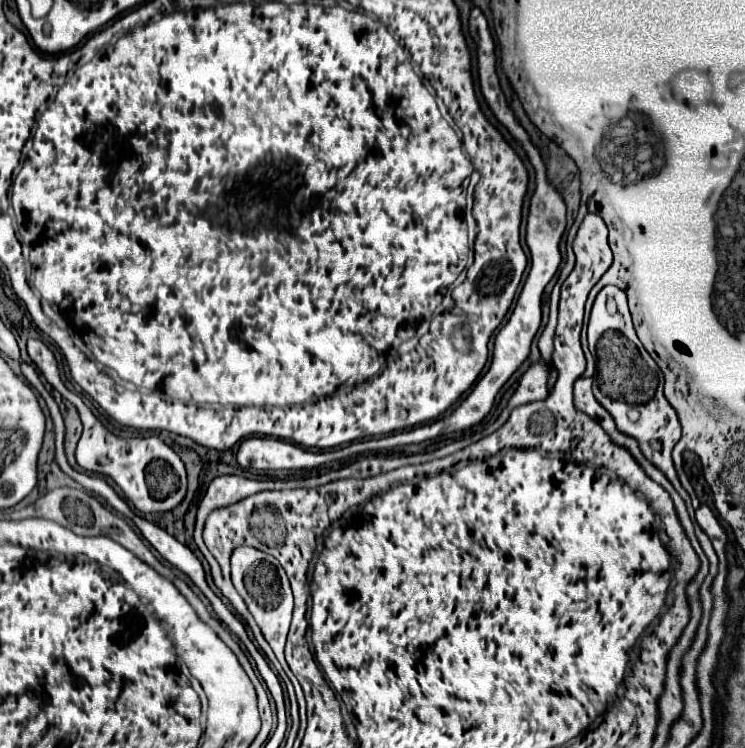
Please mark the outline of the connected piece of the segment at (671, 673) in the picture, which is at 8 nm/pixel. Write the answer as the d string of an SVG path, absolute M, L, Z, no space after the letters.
M698 595L688 597L688 607L690 607L690 621L684 627L682 635L678 637L676 645L670 649L668 659L666 659L666 681L664 681L664 691L658 699L658 723L656 731L660 729L670 729L672 721L676 721L682 713L682 699L680 699L680 685L678 685L678 673L680 673L680 659L686 653L686 649L692 643L692 637L696 633L698 621L700 621L700 601Z

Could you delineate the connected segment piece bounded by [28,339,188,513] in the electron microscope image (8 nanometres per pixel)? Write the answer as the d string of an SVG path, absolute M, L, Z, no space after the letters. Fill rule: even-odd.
M28 339L28 355L36 363L36 367L42 371L46 381L56 391L60 391L62 397L66 397L80 413L80 419L82 419L82 425L84 425L82 437L78 439L78 445L76 445L76 463L80 465L80 469L84 469L88 473L100 473L104 477L114 479L114 483L122 489L124 497L140 513L166 513L166 511L172 511L176 505L182 503L182 499L186 497L186 489L188 489L186 467L184 467L182 459L178 457L178 453L172 447L168 447L156 435L130 437L130 439L122 439L122 437L112 435L92 415L92 411L84 405L84 401L76 393L66 389L66 385L60 379L56 359L54 359L52 351L42 341Z

